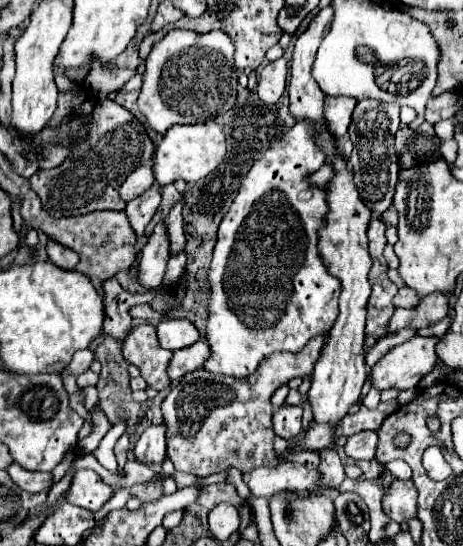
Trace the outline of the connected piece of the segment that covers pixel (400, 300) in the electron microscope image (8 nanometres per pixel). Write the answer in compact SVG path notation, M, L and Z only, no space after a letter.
M403 287L403 289L399 289L399 293L395 295L393 303L395 303L395 307L413 309L413 307L417 307L417 303L419 303L419 297L415 297L415 293L411 293L411 289Z

